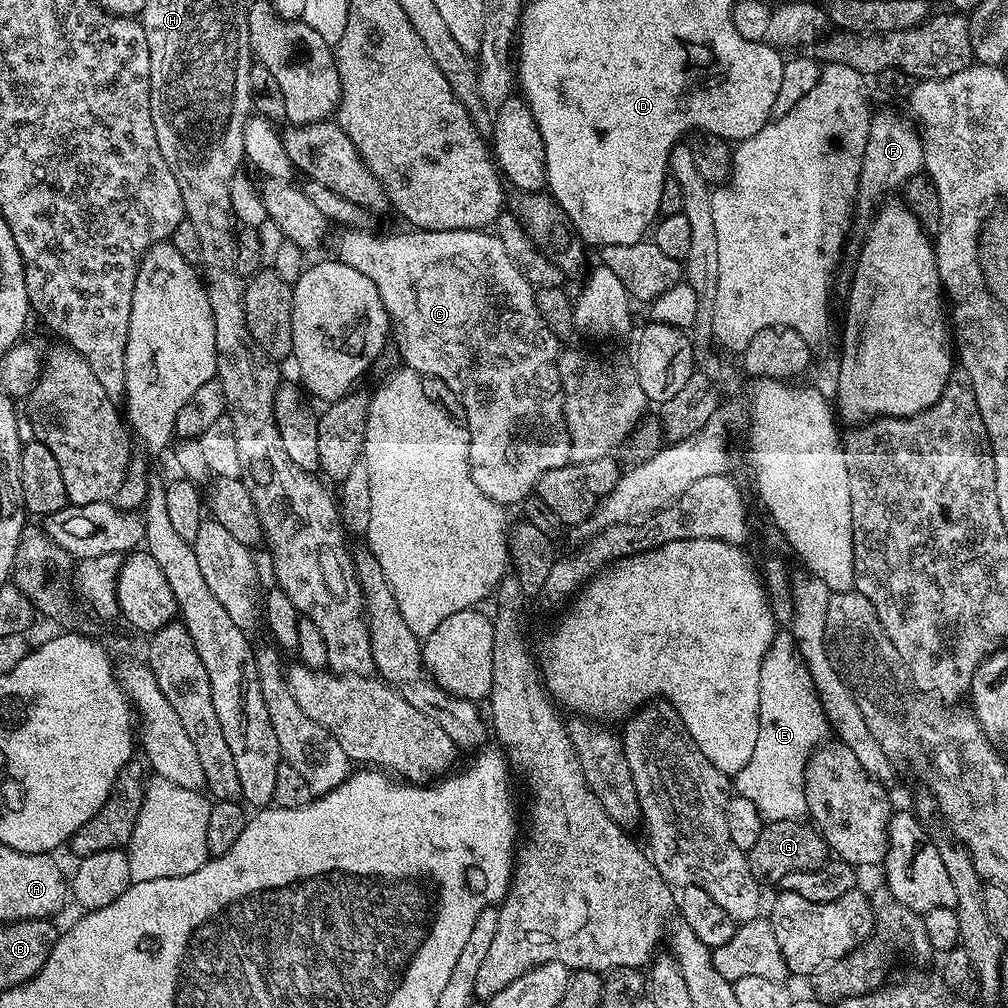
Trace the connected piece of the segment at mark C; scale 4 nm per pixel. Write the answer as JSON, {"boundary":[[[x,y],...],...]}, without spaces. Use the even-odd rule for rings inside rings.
{"boundary":[[[474,228],[441,232],[407,231],[400,232],[397,236],[371,236],[372,232],[368,230],[345,231],[344,245],[338,252],[339,259],[343,260],[346,266],[354,266],[358,274],[366,274],[366,278],[370,278],[370,282],[378,286],[378,294],[382,298],[382,306],[388,311],[391,327],[395,335],[396,332],[400,335],[400,356],[404,359],[401,361],[420,373],[421,377],[433,376],[434,379],[441,380],[460,399],[460,404],[464,407],[463,423],[468,434],[468,465],[474,478],[474,486],[478,486],[478,490],[482,490],[482,494],[489,496],[495,504],[519,505],[535,493],[536,484],[548,470],[558,470],[572,459],[568,427],[564,421],[564,391],[556,365],[558,337],[548,329],[546,322],[542,322],[542,314],[538,314],[534,286],[520,273],[510,254],[506,254],[506,246],[502,246],[502,242],[491,231]]]}

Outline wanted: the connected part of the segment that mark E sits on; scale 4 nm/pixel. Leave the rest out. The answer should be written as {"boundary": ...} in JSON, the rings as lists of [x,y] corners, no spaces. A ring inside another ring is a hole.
{"boundary":[[[777,631],[762,658],[758,678],[758,743],[754,746],[754,754],[750,754],[750,762],[746,762],[746,766],[742,766],[742,770],[735,773],[735,791],[750,798],[750,802],[754,802],[765,821],[801,819],[808,810],[804,793],[804,768],[808,765],[809,756],[825,743],[829,736],[828,719],[822,710],[822,702],[818,698],[800,648],[796,645],[791,631]]]}

